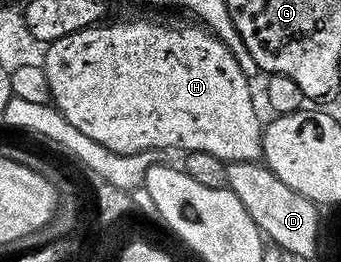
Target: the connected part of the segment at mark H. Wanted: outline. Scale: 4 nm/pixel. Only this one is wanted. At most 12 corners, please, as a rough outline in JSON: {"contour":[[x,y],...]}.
{"contour":[[210,29],[50,42],[50,100],[117,154],[244,160],[264,126]]}

